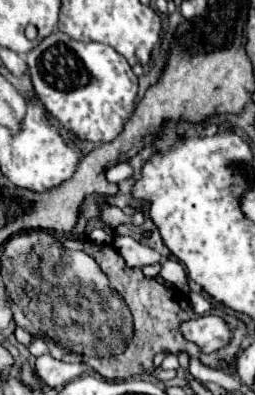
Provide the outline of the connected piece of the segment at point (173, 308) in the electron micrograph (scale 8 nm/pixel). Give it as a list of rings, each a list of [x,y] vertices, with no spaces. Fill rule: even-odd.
[[[111,245],[93,247],[91,257],[99,263],[101,271],[109,277],[111,287],[125,299],[127,307],[133,313],[133,323],[135,323],[133,343],[129,343],[129,347],[121,355],[115,355],[111,359],[101,359],[99,361],[99,373],[105,379],[129,379],[133,375],[147,373],[153,367],[153,357],[157,353],[173,353],[173,355],[187,353],[191,359],[199,359],[203,365],[215,367],[215,369],[221,369],[223,365],[229,363],[229,361],[221,361],[219,353],[211,353],[211,355],[201,353],[201,349],[195,343],[185,341],[183,335],[179,333],[179,329],[177,329],[179,323],[197,317],[187,299],[179,297],[173,289],[167,289],[165,285],[161,285],[157,279],[147,279],[141,273],[141,269],[129,269],[123,263],[121,255]]]

